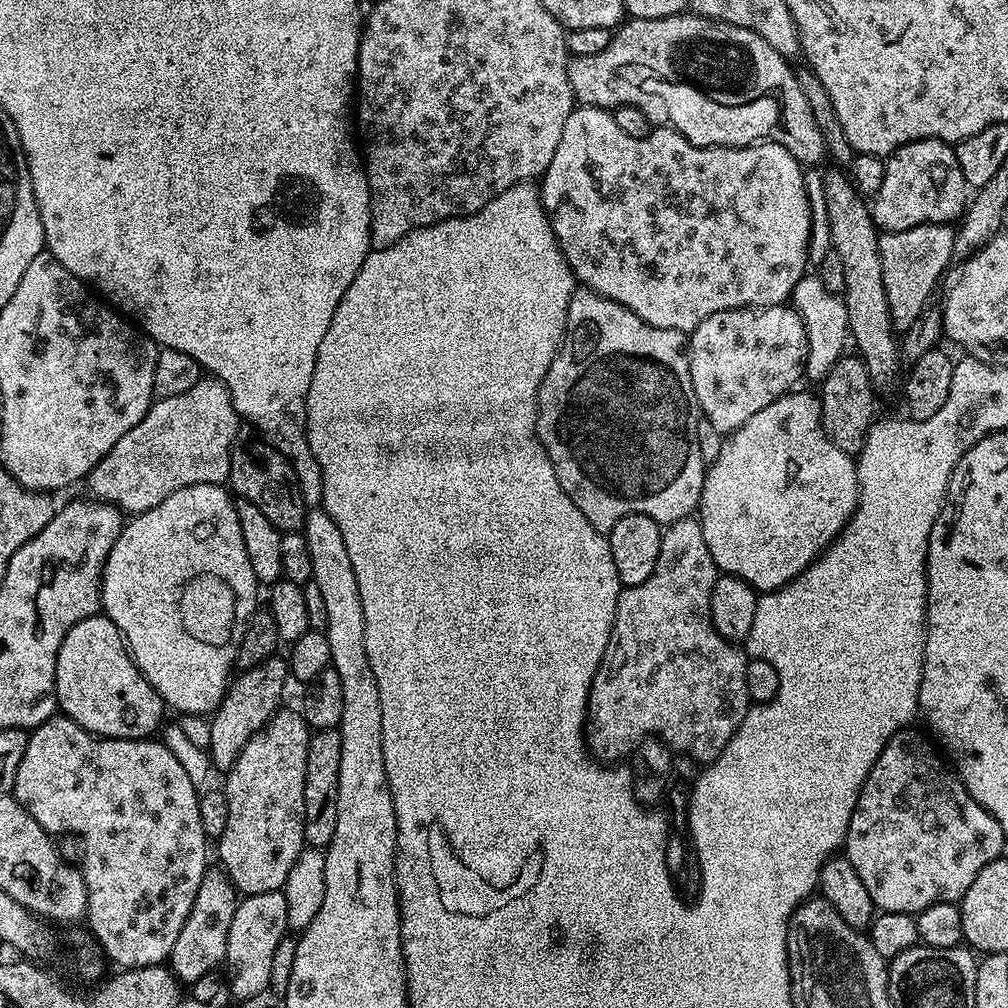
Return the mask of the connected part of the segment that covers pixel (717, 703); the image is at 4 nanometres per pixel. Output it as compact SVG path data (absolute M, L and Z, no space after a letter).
M689 518L667 525L661 531L662 546L658 550L658 562L654 562L654 574L641 584L629 584L621 587L618 606L614 614L614 626L610 630L610 642L606 646L606 654L602 654L602 662L592 679L592 689L588 695L588 714L586 717L586 744L591 755L600 762L620 762L624 755L635 753L637 747L646 738L656 737L664 741L673 753L683 754L697 762L711 762L722 754L722 750L730 742L730 738L738 730L742 718L748 713L750 701L746 690L746 666L749 657L739 643L722 638L718 630L714 630L714 622L710 618L710 594L714 590L714 582L718 569L714 558L710 558L710 550L706 550L706 538L702 538L702 526L699 519Z

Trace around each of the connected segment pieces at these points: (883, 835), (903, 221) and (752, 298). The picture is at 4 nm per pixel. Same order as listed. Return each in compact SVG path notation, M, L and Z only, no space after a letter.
M909 726L890 738L878 754L878 762L870 770L860 791L842 849L850 866L858 870L858 878L870 890L870 898L880 912L918 913L934 902L958 902L970 890L970 882L978 878L978 870L1001 859L1006 844L1002 826L966 790L960 777L946 763L943 755L936 756L933 741Z
M915 140L904 144L884 160L884 169L886 178L882 178L878 194L870 200L872 221L881 233L901 232L923 224L952 224L959 221L964 209L968 207L968 183L962 174L962 166L958 166L955 147L945 140Z
M576 106L570 118L566 118L566 126L562 126L562 142L558 142L554 158L550 158L550 166L539 181L538 191L558 246L583 287L592 288L626 306L626 310L638 314L638 318L650 322L650 326L666 330L677 328L679 332L691 334L699 324L706 322L706 318L710 318L710 314L735 308L765 308L785 303L791 297L794 286L806 275L808 243L812 240L812 204L808 201L804 172L794 154L781 144L757 142L744 148L699 148L671 126L653 127L646 138L630 138L618 127L618 122L614 122L609 109Z

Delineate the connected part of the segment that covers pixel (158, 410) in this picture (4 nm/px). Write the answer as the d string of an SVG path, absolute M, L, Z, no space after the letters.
M201 378L186 394L174 398L156 400L138 426L134 426L92 467L86 477L86 485L95 499L115 504L124 514L139 514L158 506L174 490L199 484L223 485L230 474L232 446L237 439L236 423L238 417L232 405L232 395L221 380Z

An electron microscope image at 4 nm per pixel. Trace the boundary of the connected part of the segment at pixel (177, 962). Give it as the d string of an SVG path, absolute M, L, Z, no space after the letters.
M219 866L205 867L198 894L194 898L194 906L190 906L186 926L182 926L182 931L174 941L174 950L170 957L170 967L181 985L191 986L198 982L198 978L202 978L202 974L215 972L225 963L230 922L233 921L237 903L236 887L232 885L232 879L224 869Z

